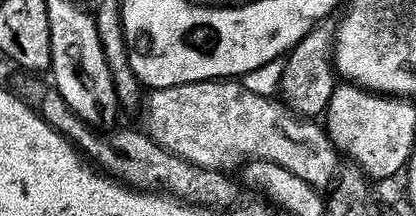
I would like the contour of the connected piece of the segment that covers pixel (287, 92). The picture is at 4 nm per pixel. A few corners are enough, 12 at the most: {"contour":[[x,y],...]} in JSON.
{"contour":[[320,22],[284,59],[278,95],[296,116],[326,113],[335,28]]}

